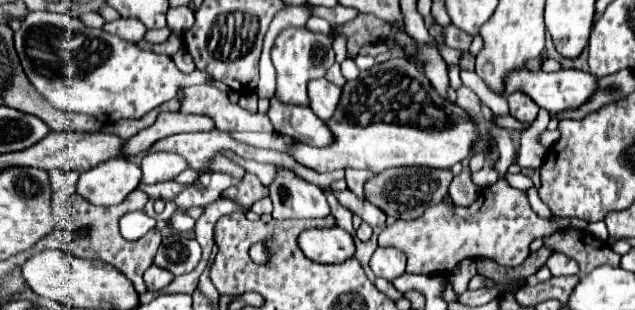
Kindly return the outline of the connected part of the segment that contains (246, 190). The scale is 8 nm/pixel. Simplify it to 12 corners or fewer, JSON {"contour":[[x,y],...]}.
{"contour":[[257,175],[241,179],[239,185],[225,189],[221,197],[245,209],[269,195]]}

